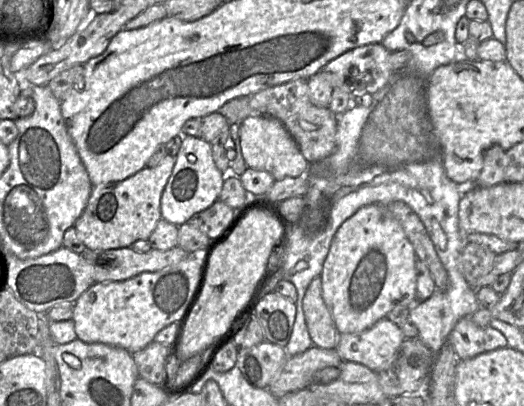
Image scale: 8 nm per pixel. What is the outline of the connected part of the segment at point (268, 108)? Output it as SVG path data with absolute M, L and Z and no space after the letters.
M295 79L261 90L250 96L250 107L252 114L267 115L280 120L309 163L321 161L335 151L337 116L328 107L312 104L307 79Z

